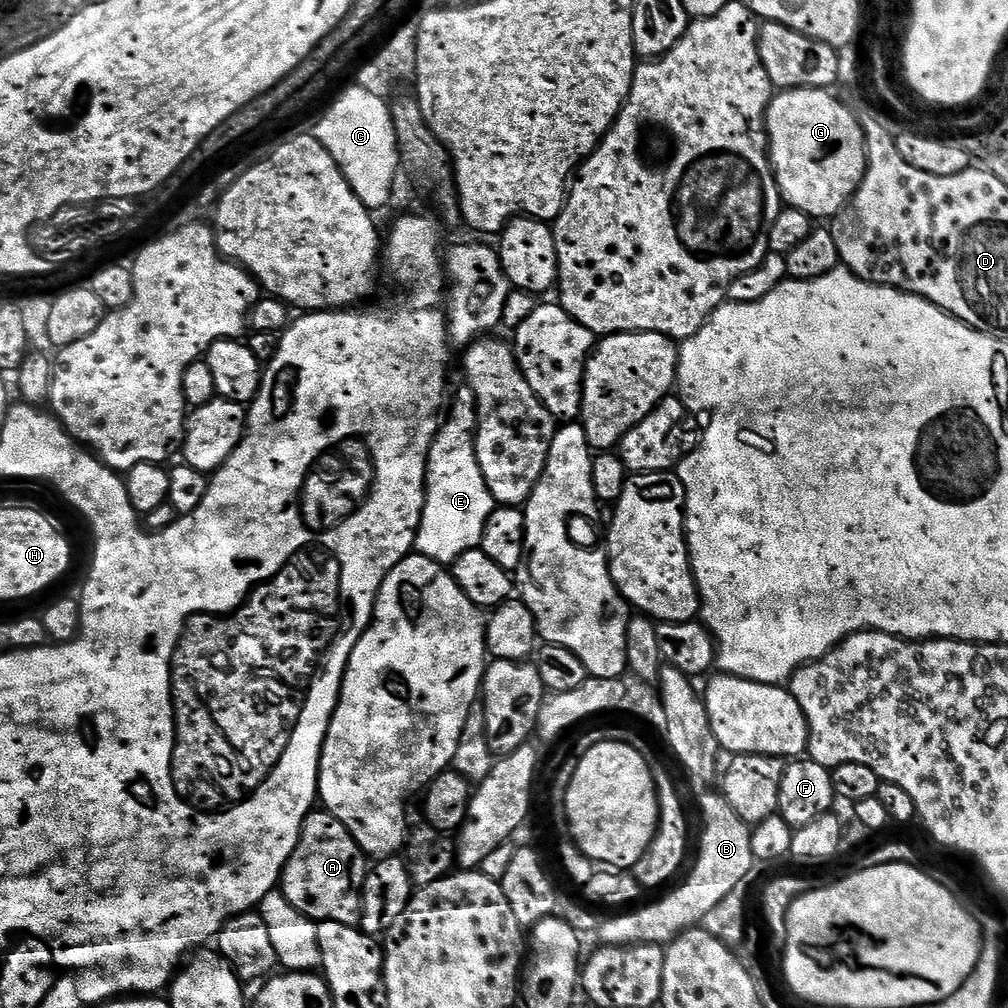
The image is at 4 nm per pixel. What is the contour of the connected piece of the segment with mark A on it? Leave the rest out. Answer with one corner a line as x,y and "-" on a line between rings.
313,810
304,820
298,846
294,846
294,854
290,854
284,867
282,891
294,910
312,920
357,926
369,867
369,857
365,856
358,842
354,842
350,830
326,810

